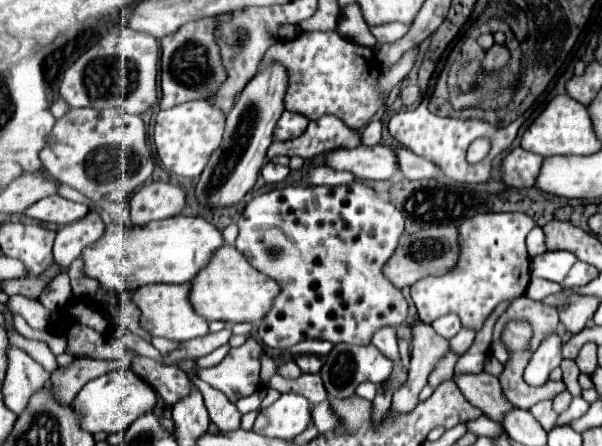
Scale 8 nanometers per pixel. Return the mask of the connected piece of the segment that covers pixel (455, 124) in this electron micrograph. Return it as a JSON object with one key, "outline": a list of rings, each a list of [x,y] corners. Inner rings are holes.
{"outline":[[[421,103],[415,109],[405,109],[405,111],[399,111],[397,115],[393,115],[389,121],[389,133],[403,147],[411,149],[415,155],[421,155],[421,157],[437,163],[441,167],[441,171],[445,173],[445,177],[459,181],[459,183],[487,183],[491,179],[491,169],[493,169],[495,157],[511,147],[521,125],[523,125],[523,119],[515,119],[507,127],[497,127],[497,125],[491,125],[481,119],[439,117],[439,115],[433,115],[431,111],[427,111],[427,105]],[[477,137],[489,137],[493,141],[493,147],[491,147],[489,157],[485,157],[477,165],[469,165],[465,159],[465,153],[467,153],[467,147],[471,145],[471,141]]]}

